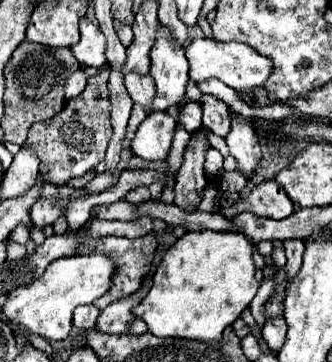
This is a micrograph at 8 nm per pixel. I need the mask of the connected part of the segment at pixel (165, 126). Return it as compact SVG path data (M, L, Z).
M151 112L139 126L131 150L143 160L165 160L175 134L175 118L167 112Z

